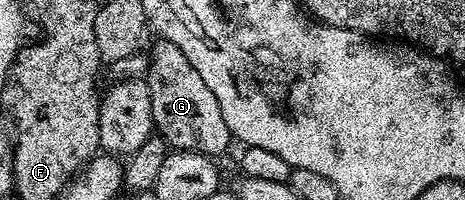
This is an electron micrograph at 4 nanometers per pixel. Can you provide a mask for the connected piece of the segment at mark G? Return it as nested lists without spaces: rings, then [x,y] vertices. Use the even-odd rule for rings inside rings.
[[[158,39],[148,56],[147,83],[156,135],[161,136],[170,149],[178,152],[198,152],[217,158],[220,152],[227,151],[231,137],[227,122],[223,122],[223,110],[219,110],[219,98],[207,90],[207,82],[199,78],[195,66],[187,62],[183,50],[170,40]]]

